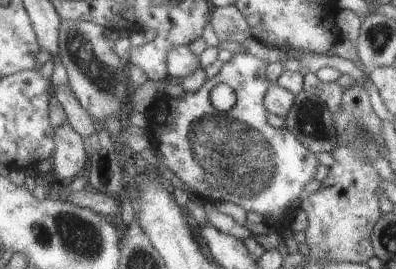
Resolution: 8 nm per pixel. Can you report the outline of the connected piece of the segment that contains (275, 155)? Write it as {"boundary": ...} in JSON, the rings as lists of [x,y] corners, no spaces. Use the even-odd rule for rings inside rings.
{"boundary":[[[233,53],[231,59],[222,62],[218,73],[204,81],[198,91],[183,91],[180,97],[155,93],[153,101],[146,108],[147,130],[155,147],[160,151],[164,164],[188,187],[193,188],[197,197],[213,203],[230,201],[244,211],[262,215],[262,221],[276,232],[286,228],[297,213],[304,185],[314,177],[319,165],[314,153],[304,149],[294,135],[286,128],[274,128],[266,121],[268,112],[264,107],[264,94],[272,84],[264,75],[266,64],[257,57],[245,53]],[[226,84],[235,93],[236,103],[230,111],[220,113],[208,101],[210,88]]]}

